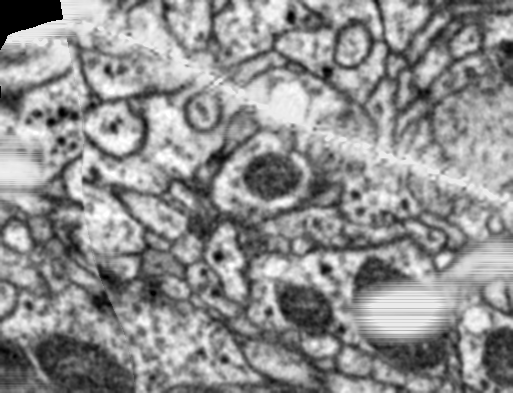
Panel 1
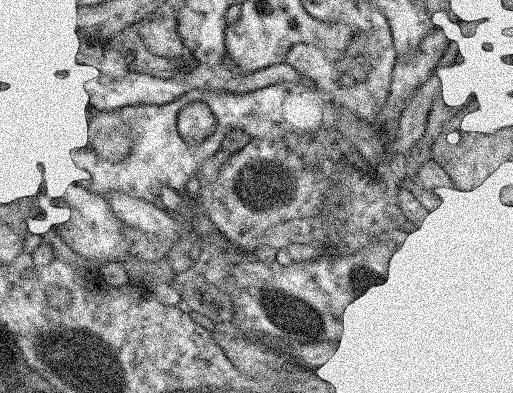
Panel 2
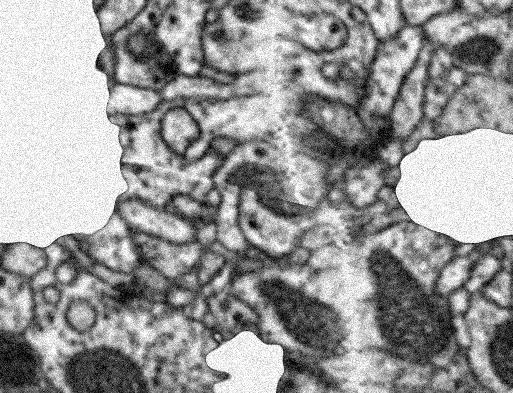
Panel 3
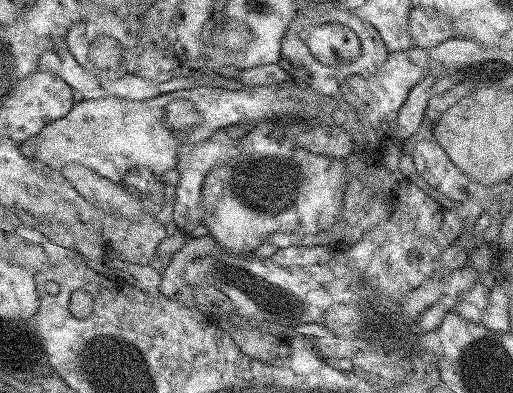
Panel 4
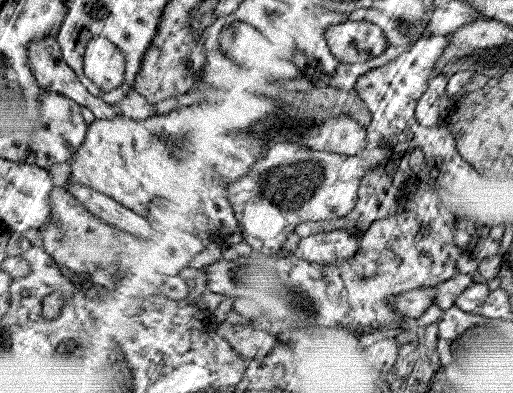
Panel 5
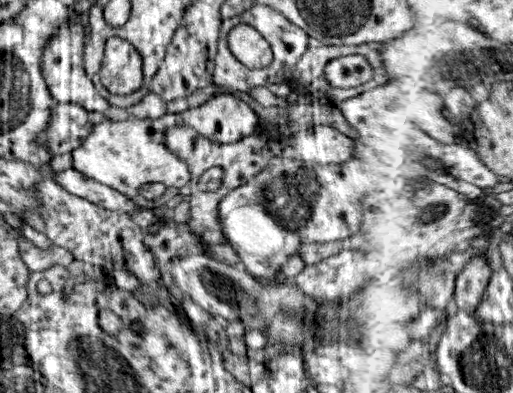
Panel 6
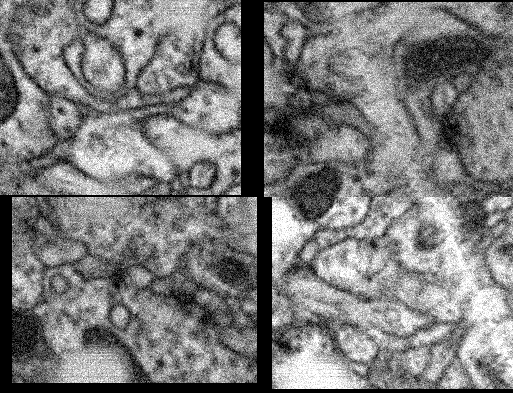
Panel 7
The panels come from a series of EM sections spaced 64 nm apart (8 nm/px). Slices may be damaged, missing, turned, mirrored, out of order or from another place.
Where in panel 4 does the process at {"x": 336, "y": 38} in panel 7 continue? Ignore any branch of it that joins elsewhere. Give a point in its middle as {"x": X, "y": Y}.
{"x": 298, "y": 64}

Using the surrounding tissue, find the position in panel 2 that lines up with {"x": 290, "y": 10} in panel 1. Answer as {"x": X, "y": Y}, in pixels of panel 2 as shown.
{"x": 299, "y": 21}

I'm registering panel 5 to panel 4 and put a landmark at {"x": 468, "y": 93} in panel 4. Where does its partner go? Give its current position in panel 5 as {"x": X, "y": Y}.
{"x": 494, "y": 80}

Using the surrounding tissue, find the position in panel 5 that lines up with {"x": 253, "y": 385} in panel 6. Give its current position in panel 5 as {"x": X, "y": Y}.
{"x": 256, "y": 351}

